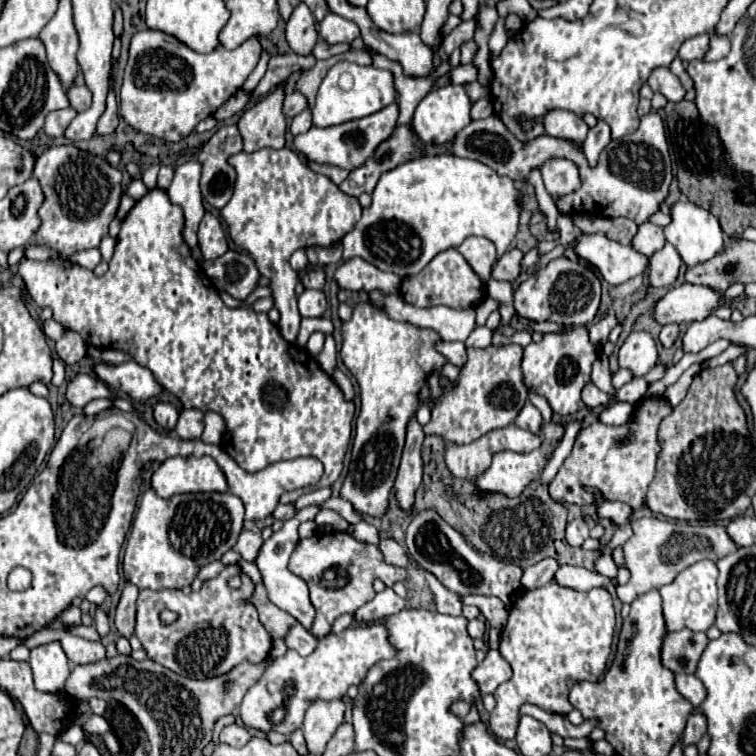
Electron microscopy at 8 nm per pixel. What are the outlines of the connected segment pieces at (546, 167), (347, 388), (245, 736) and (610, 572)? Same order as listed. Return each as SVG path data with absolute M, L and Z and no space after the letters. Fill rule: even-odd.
M547 160L541 166L543 182L547 192L553 200L559 200L561 196L567 196L569 192L575 192L581 186L581 178L577 172L577 164L571 160Z
M335 370L335 372L333 372L333 380L335 380L335 384L345 392L345 398L351 400L351 398L353 398L353 384L351 384L351 380L349 380L341 370Z
M229 724L229 726L225 726L221 730L221 736L219 736L219 742L233 744L233 746L245 746L249 740L251 740L251 734L241 724Z
M603 552L599 558L597 558L597 564L595 564L595 570L607 578L615 578L617 576L617 566L611 558L609 552Z

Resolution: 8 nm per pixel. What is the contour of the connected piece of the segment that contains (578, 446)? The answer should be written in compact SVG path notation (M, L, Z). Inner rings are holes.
M663 398L643 400L635 406L635 414L629 424L619 428L605 426L601 422L593 422L591 426L583 428L573 444L573 452L559 468L555 480L549 484L549 494L565 504L591 504L593 496L583 490L583 486L595 486L607 500L619 500L633 508L643 506L645 494L649 484L655 476L655 458L659 454L657 444L657 428L659 422L671 412L671 406ZM631 434L633 440L627 446L615 448L615 440Z

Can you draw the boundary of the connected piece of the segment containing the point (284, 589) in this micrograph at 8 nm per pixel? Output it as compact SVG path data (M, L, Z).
M309 506L309 508L303 508L301 512L297 512L291 520L287 520L285 526L283 526L279 532L275 532L269 540L265 540L265 544L261 546L259 556L257 556L257 560L255 560L257 568L259 568L261 574L263 574L263 584L265 584L267 592L269 592L269 600L271 600L275 606L279 606L281 610L289 612L289 614L291 614L303 628L307 628L307 630L311 630L311 626L313 626L315 608L313 608L311 598L309 598L307 582L301 580L299 576L295 576L293 572L289 572L289 570L287 570L287 562L289 562L289 556L293 554L293 550L295 550L295 546L297 546L297 542L299 542L297 526L299 526L301 522L305 522L305 520L313 520L315 514L317 514L317 510L319 510L319 508Z

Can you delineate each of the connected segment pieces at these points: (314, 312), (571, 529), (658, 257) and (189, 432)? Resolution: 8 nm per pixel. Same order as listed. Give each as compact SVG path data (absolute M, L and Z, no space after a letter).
M305 290L299 296L299 312L301 316L321 316L327 308L325 294L321 290Z
M571 520L569 524L567 524L567 542L571 544L571 546L581 546L583 544L583 540L585 538L589 538L589 526L585 524L585 520Z
M667 242L659 252L655 252L649 258L649 282L653 288L663 288L671 286L681 268L681 256L679 252Z
M197 408L191 410L181 410L179 414L179 422L175 426L175 434L183 440L193 440L193 438L201 438L205 430L205 422L203 422L203 412Z

